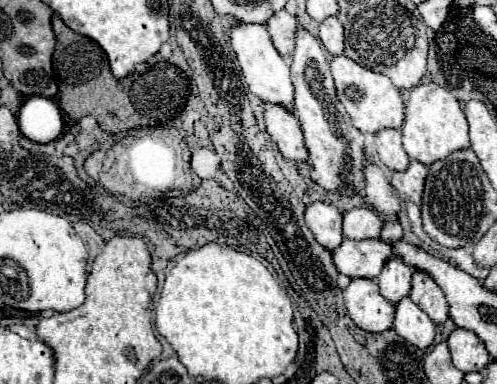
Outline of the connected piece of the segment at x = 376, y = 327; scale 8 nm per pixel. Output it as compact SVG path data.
M352 279L344 289L344 303L350 319L368 333L382 333L392 327L394 305L386 301L372 279Z

